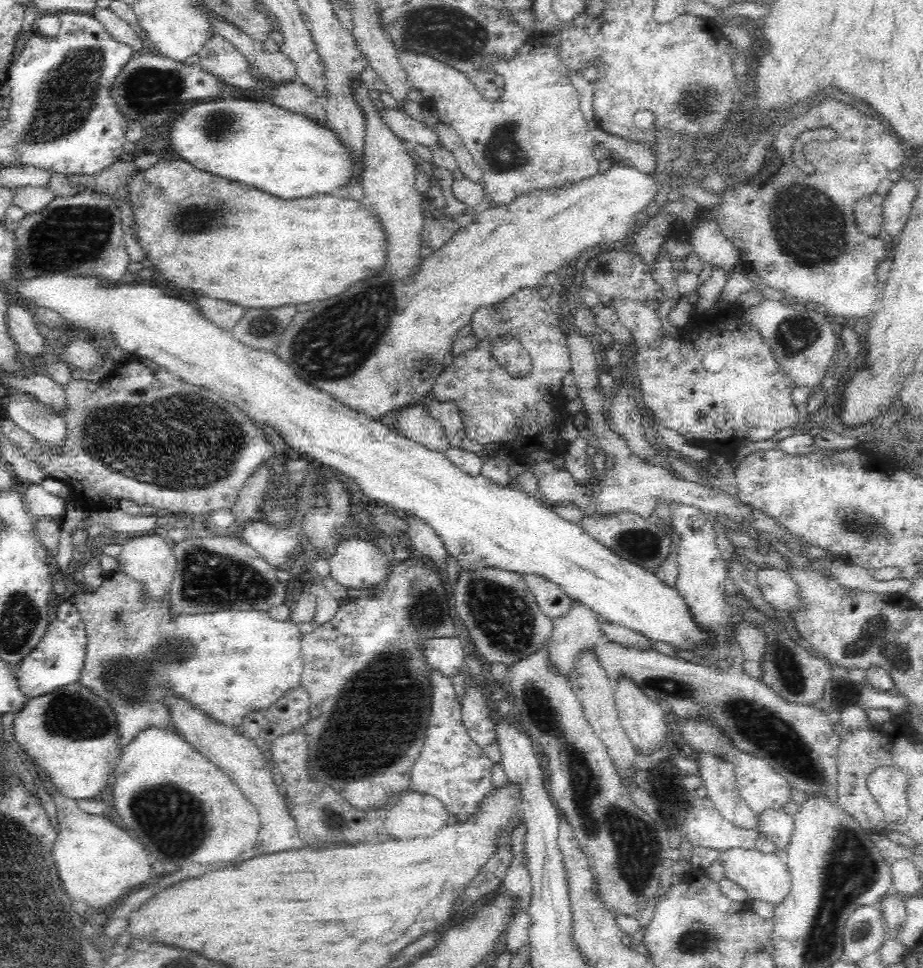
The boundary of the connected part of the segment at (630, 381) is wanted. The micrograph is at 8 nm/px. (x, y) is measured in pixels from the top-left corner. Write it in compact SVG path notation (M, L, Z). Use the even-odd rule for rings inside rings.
M632 336L626 350L623 352L624 358L620 366L613 369L615 379L615 388L612 392L612 405L609 407L609 416L611 416L613 427L618 434L621 434L628 444L638 453L638 456L649 460L650 457L655 455L654 446L650 446L645 439L645 428L643 427L641 402L638 397L639 387L636 382L636 361L638 358L638 352L640 352L640 345L638 341Z

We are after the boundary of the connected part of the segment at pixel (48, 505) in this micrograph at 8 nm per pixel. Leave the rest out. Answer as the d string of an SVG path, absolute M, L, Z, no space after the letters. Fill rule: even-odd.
M22 483L24 493L21 495L23 506L34 517L40 514L60 516L65 512L65 502L56 495L48 493L41 485Z

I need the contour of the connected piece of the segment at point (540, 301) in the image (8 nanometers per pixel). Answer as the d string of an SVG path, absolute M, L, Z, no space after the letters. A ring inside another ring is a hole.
M537 287L525 288L520 292L515 292L505 301L505 309L498 314L492 313L489 307L480 307L473 316L473 332L481 340L481 343L474 349L457 356L451 366L445 370L436 379L436 386L432 388L435 400L448 401L452 400L460 407L460 412L464 417L466 425L466 435L470 440L478 444L488 444L491 442L505 442L511 445L516 455L520 456L523 463L526 462L528 455L535 450L543 450L552 455L562 455L566 443L560 439L560 431L565 422L565 415L562 414L562 406L558 406L556 400L562 402L560 396L561 382L567 373L571 373L571 359L566 345L565 335L562 334L559 326L559 318L547 300L540 297ZM500 318L507 319L507 323L497 325ZM510 331L514 337L520 339L524 349L528 352L529 358L532 359L532 374L524 379L510 377L492 357L489 352L489 343L499 335Z

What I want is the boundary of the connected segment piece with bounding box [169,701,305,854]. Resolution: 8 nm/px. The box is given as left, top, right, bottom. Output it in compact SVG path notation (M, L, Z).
M172 701L171 708L173 723L182 731L183 739L200 753L200 756L220 769L228 776L230 783L236 785L250 805L257 811L260 831L254 848L257 854L272 854L289 850L298 850L305 846L297 832L294 820L289 816L287 806L283 800L283 792L277 788L273 773L268 768L266 759L260 749L246 739L244 735L208 721L200 711L196 711L182 701Z

